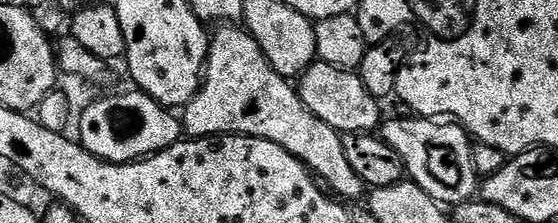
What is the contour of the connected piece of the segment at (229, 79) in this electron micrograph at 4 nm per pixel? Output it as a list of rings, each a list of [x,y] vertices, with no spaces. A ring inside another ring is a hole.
[[[240,26],[217,27],[210,36],[208,63],[204,66],[204,74],[198,94],[186,105],[182,112],[183,131],[192,138],[207,138],[210,136],[266,138],[270,142],[282,146],[282,150],[286,150],[294,158],[302,161],[304,167],[319,177],[341,201],[356,200],[360,195],[363,197],[366,192],[366,185],[362,182],[362,178],[358,178],[358,174],[354,174],[354,169],[350,167],[344,149],[344,136],[334,131],[330,126],[326,126],[326,122],[322,122],[322,118],[315,116],[301,102],[299,91],[293,85],[291,88],[288,84],[291,83],[272,69],[270,62],[262,54],[258,42],[254,42],[254,38],[247,30]]]

